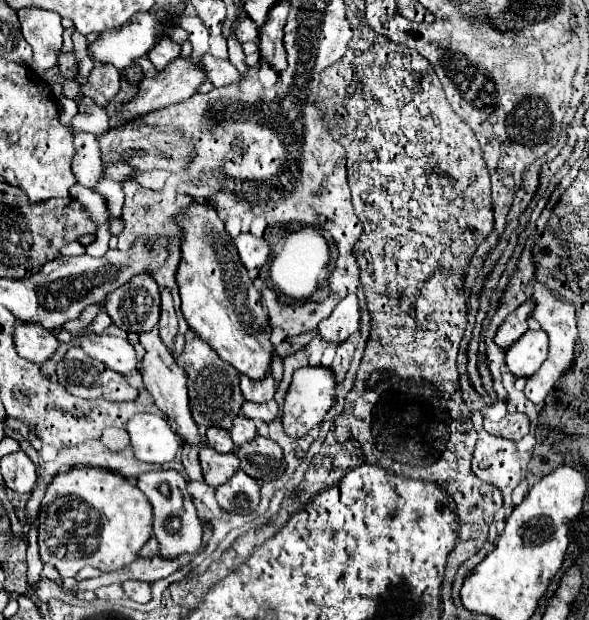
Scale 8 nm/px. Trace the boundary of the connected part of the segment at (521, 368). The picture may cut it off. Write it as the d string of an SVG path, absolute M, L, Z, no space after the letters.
M541 331L523 333L505 351L505 365L515 377L531 377L545 361L547 337Z

